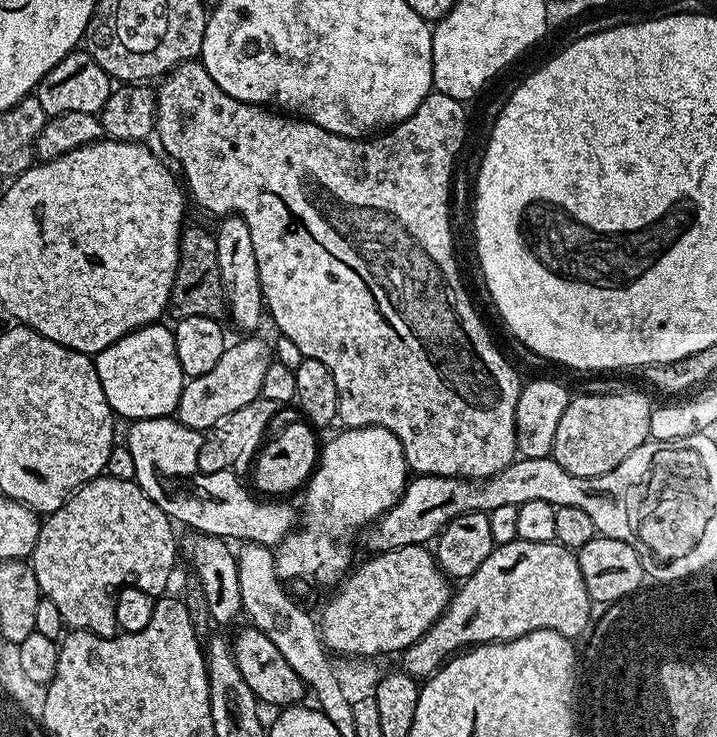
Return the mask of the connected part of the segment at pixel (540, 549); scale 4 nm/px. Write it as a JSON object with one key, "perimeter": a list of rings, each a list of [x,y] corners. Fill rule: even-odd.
{"perimeter":[[[518,539],[498,544],[493,547],[490,558],[486,558],[486,562],[482,562],[482,566],[478,566],[478,570],[474,570],[474,574],[455,589],[447,608],[434,622],[434,626],[430,626],[430,630],[426,630],[426,634],[422,634],[418,642],[404,649],[402,668],[409,676],[427,678],[433,672],[440,671],[449,657],[469,646],[516,640],[519,636],[543,628],[569,638],[577,638],[576,636],[580,635],[583,637],[589,631],[590,621],[593,619],[592,608],[594,609],[594,602],[588,597],[586,582],[582,578],[582,570],[578,566],[573,549],[564,548],[555,542],[547,544]]]}

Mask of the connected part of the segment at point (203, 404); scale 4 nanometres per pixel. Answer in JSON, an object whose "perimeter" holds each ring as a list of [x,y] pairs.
{"perimeter":[[[240,338],[237,344],[229,343],[225,347],[222,358],[206,374],[193,376],[185,383],[180,401],[174,413],[175,419],[188,428],[207,430],[226,418],[226,414],[234,414],[234,410],[242,410],[242,406],[250,406],[250,402],[261,399],[262,378],[267,367],[274,361],[274,352],[256,338]]]}

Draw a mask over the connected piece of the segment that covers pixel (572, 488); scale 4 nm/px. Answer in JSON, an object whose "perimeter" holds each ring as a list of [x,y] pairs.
{"perimeter":[[[644,441],[638,450],[626,454],[614,470],[597,476],[579,476],[562,470],[551,456],[546,458],[517,458],[506,470],[485,480],[459,480],[456,476],[413,475],[404,485],[404,492],[395,506],[372,521],[359,533],[358,541],[365,553],[379,554],[415,544],[431,545],[451,520],[467,512],[490,513],[498,506],[516,506],[522,502],[550,502],[557,508],[578,506],[594,522],[597,533],[618,542],[632,542],[630,526],[624,510],[626,488],[634,482],[634,464],[648,464],[648,448],[666,448],[666,441]]]}

